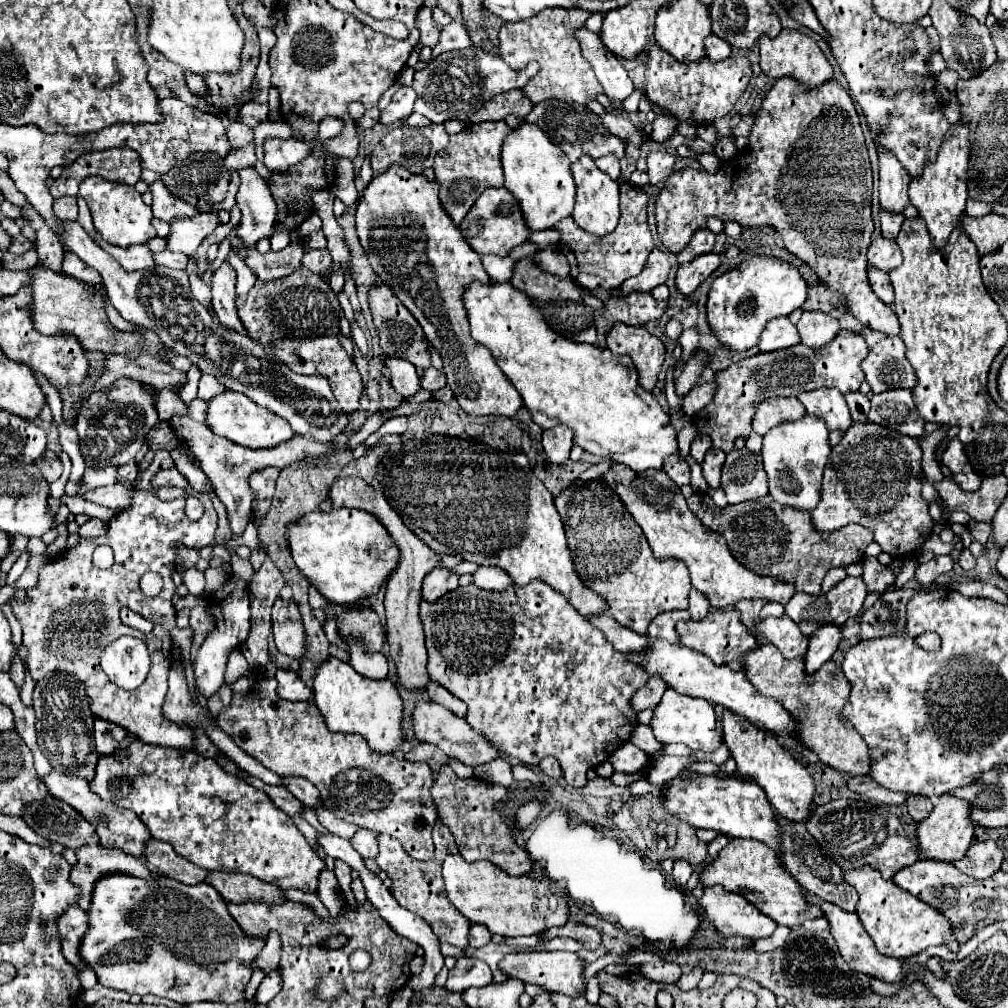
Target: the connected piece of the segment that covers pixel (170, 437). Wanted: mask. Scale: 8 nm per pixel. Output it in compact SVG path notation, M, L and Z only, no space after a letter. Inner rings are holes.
M161 422L149 432L149 448L157 452L157 450L173 450L173 448L185 448L185 446L175 438L167 422Z

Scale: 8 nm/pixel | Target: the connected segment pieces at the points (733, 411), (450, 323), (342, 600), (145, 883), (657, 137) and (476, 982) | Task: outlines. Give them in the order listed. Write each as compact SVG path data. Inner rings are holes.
M841 330L839 336L827 348L807 348L803 344L775 350L775 352L759 352L751 358L743 358L729 368L715 374L715 398L701 412L693 416L693 426L699 434L711 438L711 448L719 448L723 452L731 452L737 438L747 440L751 434L751 418L755 408L771 398L771 396L799 396L799 392L809 392L817 388L837 388L841 394L859 390L865 380L861 370L861 360L867 356L869 346L865 344L861 334ZM767 380L773 390L767 390Z
M399 164L387 168L387 172L375 174L373 180L363 190L363 196L357 202L355 224L357 224L359 242L363 250L367 252L369 264L373 266L375 274L383 280L383 284L387 284L395 292L395 296L403 302L403 306L415 316L427 340L441 354L447 386L453 390L461 410L465 410L471 416L509 416L513 418L519 412L519 408L523 406L521 396L515 390L515 386L503 376L491 352L485 346L475 344L475 340L471 338L467 310L463 306L465 288L475 280L487 282L489 276L481 264L481 256L477 252L471 252L459 228L453 224L447 212L443 212L437 194L439 194L439 184L435 180L429 180L425 174L413 174Z
M349 508L331 510L331 512L315 510L303 516L301 520L293 522L287 530L287 538L289 538L287 540L289 552L299 572L309 580L311 586L315 586L321 592L325 600L341 606L377 594L379 586L387 580L387 576L391 576L391 572L399 562L399 550L391 540L391 536L387 534L387 530L381 526L379 520L375 520L375 516L361 510L349 510Z
M119 872L103 876L99 884L95 884L87 916L89 928L79 944L79 956L89 968L93 968L99 984L127 994L153 994L169 998L179 1004L199 1000L233 1004L237 1000L245 1000L243 988L251 978L249 962L255 954L247 954L243 958L243 950L259 952L265 946L261 940L249 940L243 934L239 924L229 916L227 902L219 896L219 892L215 892L215 888L211 888L211 884L201 882L187 886L163 874L153 876L151 880L139 880L137 876Z
M655 116L653 120L653 132L651 132L651 140L653 142L665 142L673 132L675 132L675 126L677 126L677 120L673 120L671 116Z
M461 958L457 960L455 968L449 970L449 978L443 988L449 992L463 992L465 988L471 986L487 986L491 984L491 980L493 980L491 968L485 962Z

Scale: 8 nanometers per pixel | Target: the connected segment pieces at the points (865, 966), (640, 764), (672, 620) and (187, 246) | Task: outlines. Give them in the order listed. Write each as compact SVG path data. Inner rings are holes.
M807 894L805 900L809 900L811 904L817 904L821 910L823 910L823 916L827 918L829 922L829 930L831 930L831 936L835 938L837 942L837 948L839 948L839 954L843 956L843 960L849 964L849 968L853 972L861 972L861 974L867 974L871 978L877 978L877 980L883 980L883 982L903 982L907 976L903 974L903 966L901 966L901 960L895 960L895 958L889 958L889 956L883 956L877 952L873 940L867 936L865 928L859 924L859 916L855 916L855 912L843 912L839 910L839 906L835 904L829 904L829 902L823 902L819 900L817 896L811 896Z
M627 742L627 744L623 744L621 748L617 748L617 750L611 754L609 762L613 764L615 772L625 772L625 774L629 774L629 772L637 772L637 770L643 770L643 768L645 768L645 764L647 764L647 754L645 754L641 748L637 748L637 746L633 746L631 742Z
M671 610L655 616L655 620L649 624L649 638L663 638L667 642L679 642L679 636L675 632L675 624L679 620L687 620L689 612L687 610Z
M201 212L187 220L171 220L171 232L167 234L167 250L183 252L187 256L195 254L197 246L203 242L207 234L211 234L219 226L217 214Z

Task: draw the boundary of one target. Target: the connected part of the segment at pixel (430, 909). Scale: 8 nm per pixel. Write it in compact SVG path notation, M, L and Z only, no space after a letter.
M437 822L433 828L433 840L435 840L435 854L429 860L415 860L411 856L407 856L407 852L401 848L399 840L387 836L387 834L379 834L377 842L379 842L379 854L377 854L377 864L379 868L383 868L383 872L387 872L387 876L391 878L393 886L391 886L391 894L395 896L395 900L399 902L399 906L415 912L417 916L421 916L435 932L435 936L441 942L449 942L453 946L467 946L467 934L469 934L469 920L449 902L447 894L445 894L445 884L443 884L443 876L441 876L441 864L445 860L447 854L455 854L457 846L453 840L453 834L447 830L447 826L443 822Z

